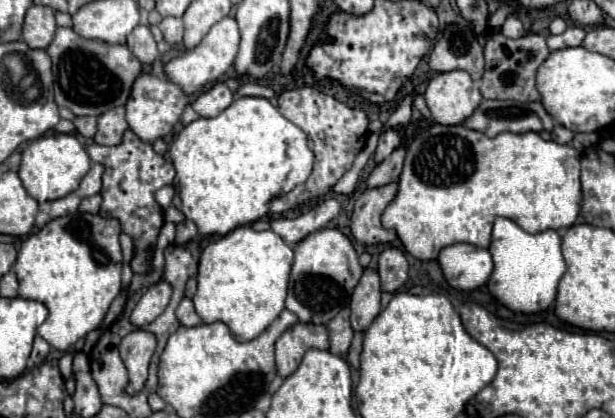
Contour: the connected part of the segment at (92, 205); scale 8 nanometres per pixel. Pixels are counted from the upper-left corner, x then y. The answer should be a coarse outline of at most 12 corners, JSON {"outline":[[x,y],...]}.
{"outline":[[102,196],[84,198],[80,212],[98,214]]}

